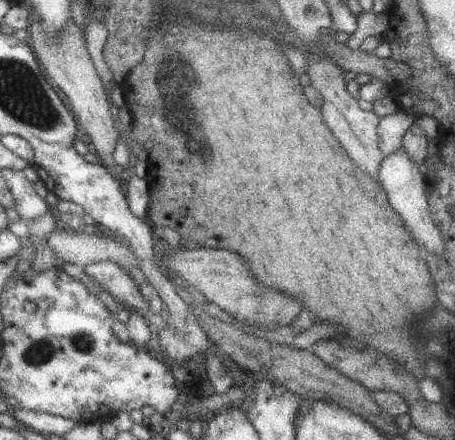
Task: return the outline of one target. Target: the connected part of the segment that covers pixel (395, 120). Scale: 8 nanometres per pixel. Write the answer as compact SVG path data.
M401 109L380 119L378 123L380 152L385 158L404 147L403 135L415 121L415 116L409 115L408 110Z

